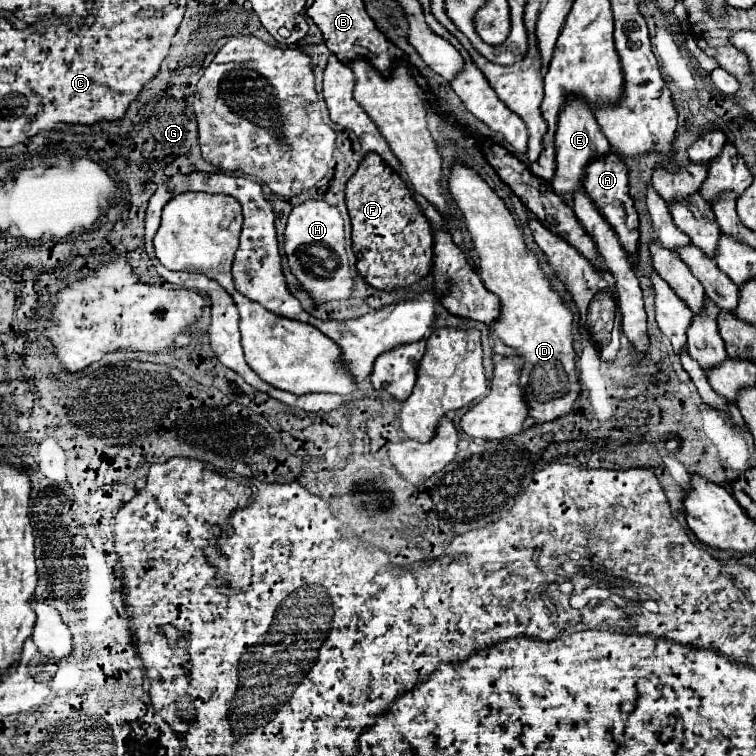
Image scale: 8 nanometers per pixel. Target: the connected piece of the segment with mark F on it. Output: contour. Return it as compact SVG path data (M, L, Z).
M368 153L362 159L358 171L350 177L346 185L346 205L352 219L352 247L358 257L356 267L358 273L366 279L366 283L370 283L374 289L390 291L390 289L412 285L430 273L432 257L434 257L432 225L426 219L422 207L414 201L402 175L396 173L392 167L388 167L388 163L378 153Z

